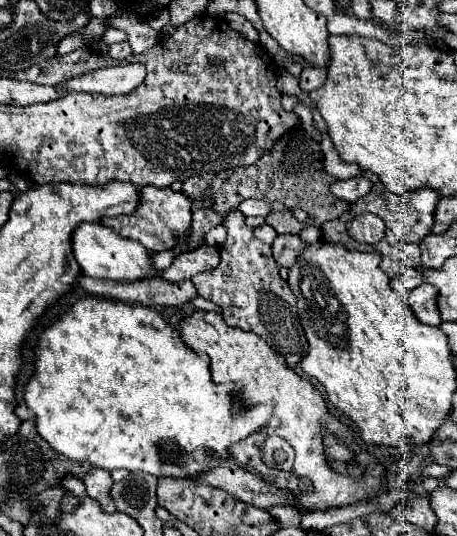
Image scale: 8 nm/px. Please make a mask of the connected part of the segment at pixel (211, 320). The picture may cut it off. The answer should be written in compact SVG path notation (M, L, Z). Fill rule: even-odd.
M201 309L193 311L189 317L181 321L179 335L181 335L181 341L191 351L195 351L197 355L201 353L209 355L211 375L215 383L233 381L243 385L241 399L239 399L243 405L253 405L253 403L273 405L275 415L281 419L281 425L279 429L275 429L275 433L295 449L293 469L289 473L277 471L263 463L261 441L265 437L257 435L233 445L231 457L235 459L235 463L241 463L241 467L249 467L249 471L257 471L257 475L261 475L263 479L269 479L269 483L277 483L277 487L285 487L297 499L297 503L293 505L303 507L307 511L327 511L333 507L351 505L353 501L363 499L369 487L381 487L381 471L385 471L383 465L373 461L375 459L373 455L369 455L357 443L353 443L349 429L335 415L327 411L327 405L321 393L307 379L303 379L293 369L289 369L285 359L277 355L269 345L265 345L261 337L249 331L243 331L239 327L227 325L223 317L215 311L201 311ZM321 427L329 427L329 431L337 431L337 435L341 435L341 439L345 439L345 443L349 443L349 447L353 447L357 455L365 455L365 459L373 463L373 467L365 471L365 479L361 479L361 483L353 483L353 479L345 479L343 475L333 475L329 467L325 467L325 455L321 455L321 431L319 431Z

